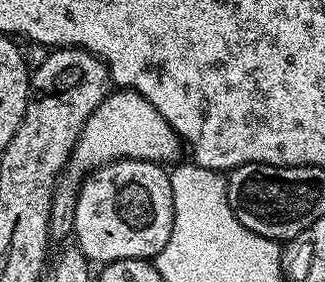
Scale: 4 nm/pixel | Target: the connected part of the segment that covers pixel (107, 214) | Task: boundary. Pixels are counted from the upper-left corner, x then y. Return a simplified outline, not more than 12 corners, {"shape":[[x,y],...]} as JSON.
{"shape":[[160,163],[85,177],[73,235],[94,264],[152,260],[173,228]]}

